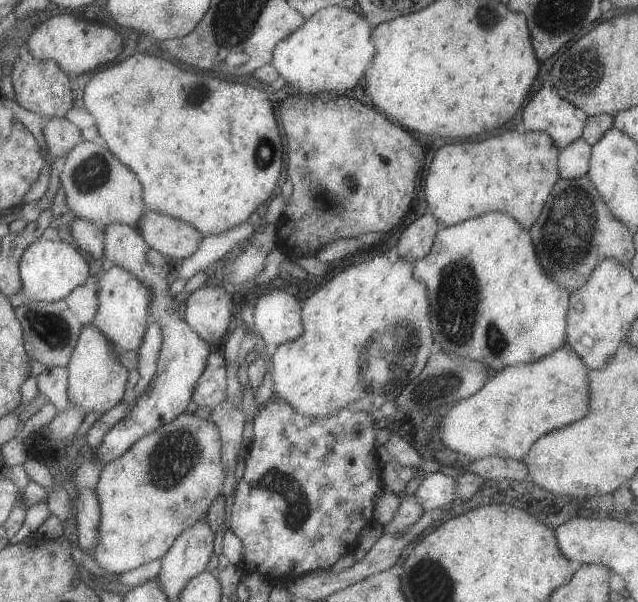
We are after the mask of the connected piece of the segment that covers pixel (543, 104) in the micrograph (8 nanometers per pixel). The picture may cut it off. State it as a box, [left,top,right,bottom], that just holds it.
[523,85,588,151]

